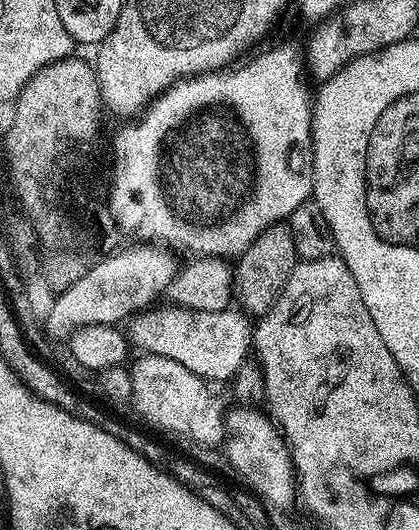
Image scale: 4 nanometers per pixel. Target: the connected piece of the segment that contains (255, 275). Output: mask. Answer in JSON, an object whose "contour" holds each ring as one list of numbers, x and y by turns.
{"contour":[[282,222,265,229,259,234,257,241,253,241,253,245,248,247,247,252,238,256,234,264,233,295,238,306,251,317,266,315,267,310,275,304,277,297,282,293,285,281,289,281,289,273,293,273,296,262,297,256,290,226]]}

